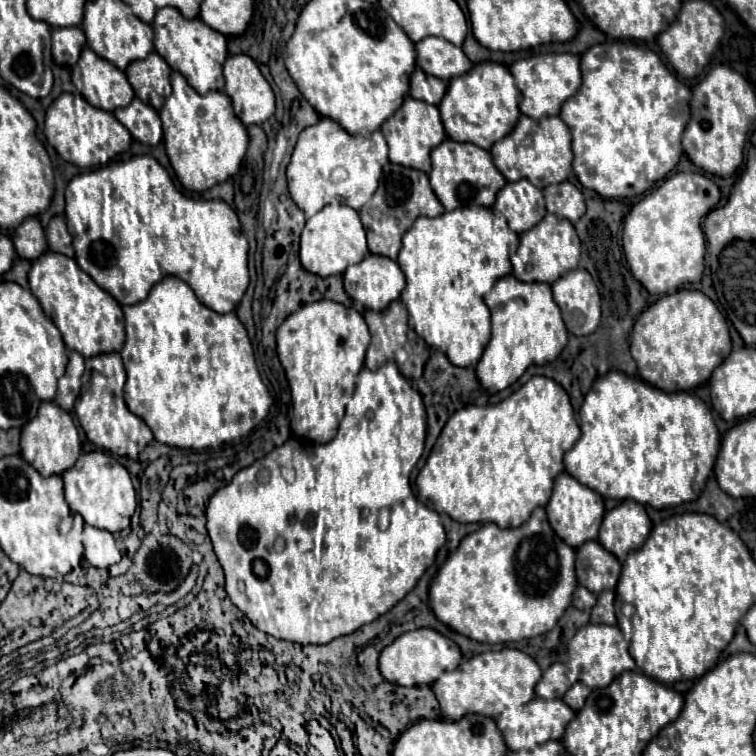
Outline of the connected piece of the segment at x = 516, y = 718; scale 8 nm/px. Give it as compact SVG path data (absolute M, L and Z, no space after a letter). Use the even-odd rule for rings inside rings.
M534 698L528 704L512 706L512 708L504 710L496 718L496 724L498 724L498 728L504 736L504 742L510 750L524 750L524 748L540 746L542 742L548 742L548 740L560 740L562 734L564 734L566 724L572 718L574 718L574 710L570 710L570 706L566 706L562 700Z

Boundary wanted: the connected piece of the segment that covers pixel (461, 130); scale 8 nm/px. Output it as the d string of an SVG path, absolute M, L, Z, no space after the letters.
M482 62L476 64L470 72L452 78L448 82L446 94L438 110L448 138L454 138L456 142L470 142L478 148L490 150L494 142L506 138L506 134L510 134L510 130L516 126L520 118L520 110L518 110L520 100L522 94L510 70L502 64Z

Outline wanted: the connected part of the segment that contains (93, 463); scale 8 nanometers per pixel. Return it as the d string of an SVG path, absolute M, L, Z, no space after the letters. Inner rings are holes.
M106 452L82 454L74 468L62 474L62 480L70 510L78 512L88 526L108 532L120 532L130 526L130 516L136 510L136 492L128 470L120 466L114 456Z

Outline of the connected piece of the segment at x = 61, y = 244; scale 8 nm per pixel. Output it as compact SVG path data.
M56 216L50 220L48 224L48 230L46 230L46 236L48 236L48 246L52 252L58 252L58 254L64 254L68 258L74 258L74 248L72 248L72 236L66 228L66 222L62 216Z

